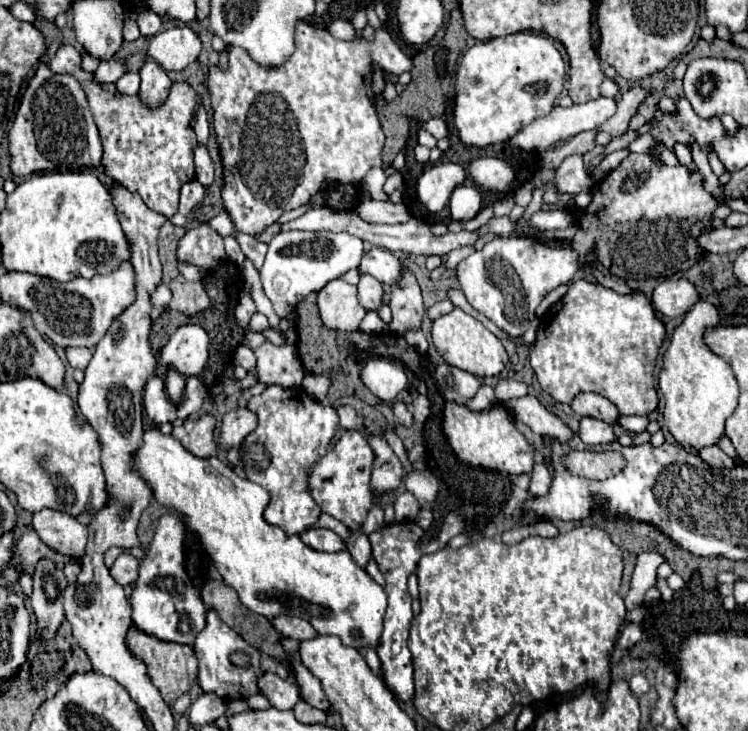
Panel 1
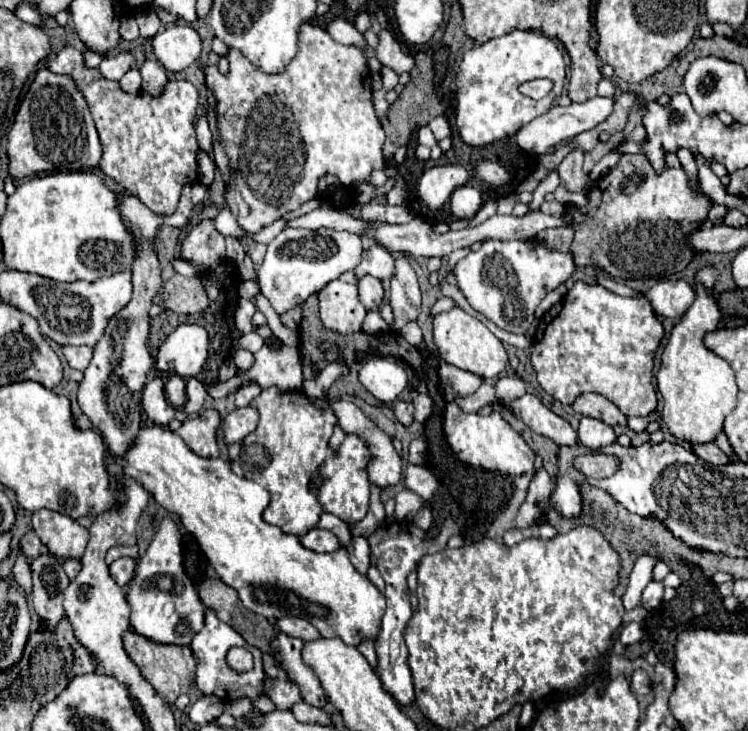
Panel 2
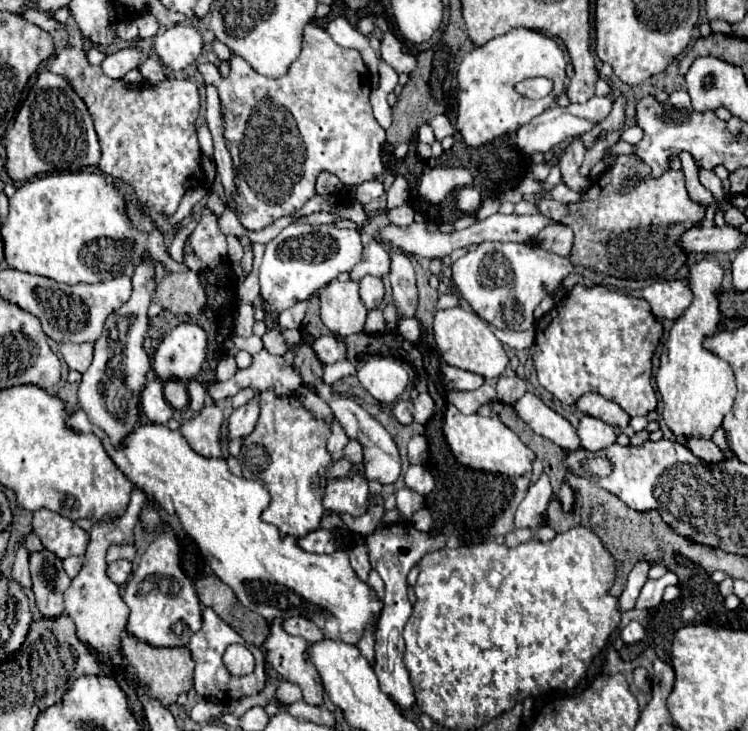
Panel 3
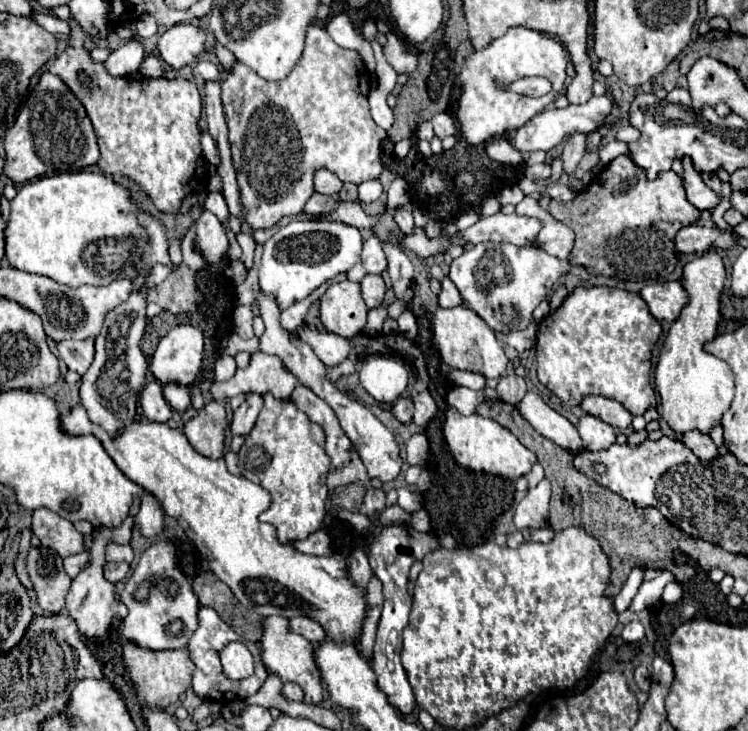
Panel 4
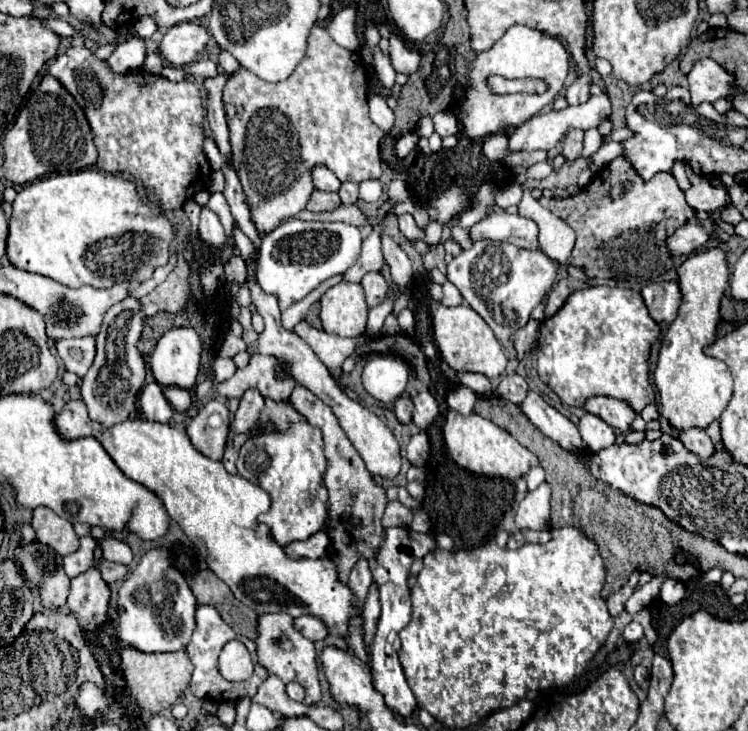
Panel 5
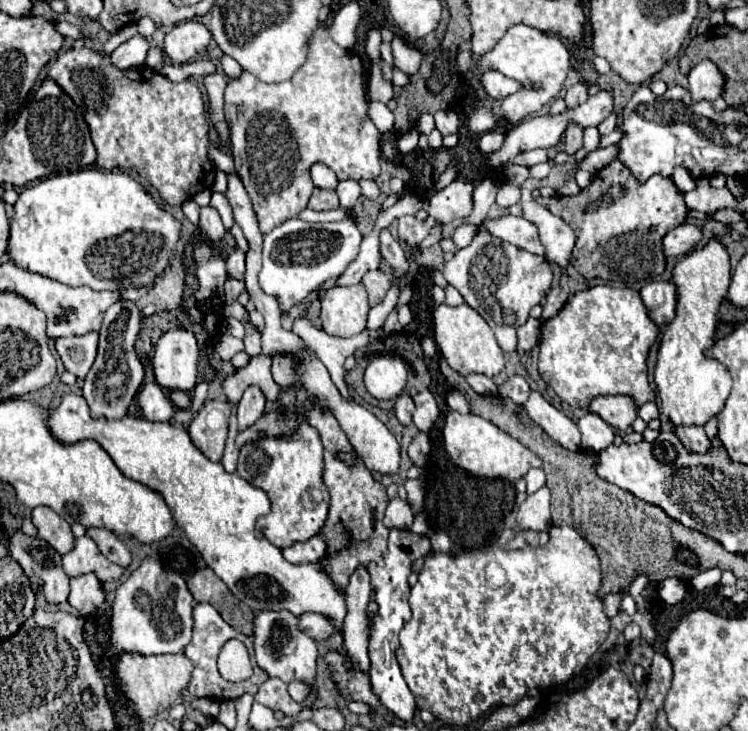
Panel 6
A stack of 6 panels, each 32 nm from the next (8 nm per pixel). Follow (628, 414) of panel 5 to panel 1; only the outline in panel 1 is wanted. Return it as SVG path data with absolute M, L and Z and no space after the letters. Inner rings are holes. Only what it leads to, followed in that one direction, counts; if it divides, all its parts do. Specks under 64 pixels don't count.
M582 392L578 394L574 400L572 400L572 410L578 414L578 416L592 416L592 418L600 418L608 424L616 424L622 416L620 412L616 410L616 406L600 396L600 394L594 394L594 392Z

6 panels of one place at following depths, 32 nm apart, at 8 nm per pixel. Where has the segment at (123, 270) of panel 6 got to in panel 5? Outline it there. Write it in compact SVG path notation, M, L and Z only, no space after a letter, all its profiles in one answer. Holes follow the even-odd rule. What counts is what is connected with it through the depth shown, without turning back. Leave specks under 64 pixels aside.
M80 170L72 174L60 174L26 184L14 204L8 230L6 254L10 262L26 272L48 276L70 288L80 288L84 284L92 288L108 288L116 282L146 282L152 278L158 266L166 266L172 240L174 222L162 216L162 210L150 204L146 196L140 196L136 184L122 176L102 170Z

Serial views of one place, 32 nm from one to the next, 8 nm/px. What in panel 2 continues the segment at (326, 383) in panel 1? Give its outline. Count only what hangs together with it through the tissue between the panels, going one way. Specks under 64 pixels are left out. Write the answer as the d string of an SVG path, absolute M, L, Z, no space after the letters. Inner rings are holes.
M343 362L331 363L315 379L304 380L302 389L307 396L324 399L324 394L332 383L349 372L349 367Z

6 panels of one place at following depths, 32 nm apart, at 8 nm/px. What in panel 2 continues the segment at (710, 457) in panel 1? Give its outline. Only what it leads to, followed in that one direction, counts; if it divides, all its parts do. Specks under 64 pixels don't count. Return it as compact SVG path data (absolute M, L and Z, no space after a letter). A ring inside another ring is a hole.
M714 442L700 444L700 446L692 446L692 452L698 458L702 458L704 462L708 462L708 464L726 464L728 462L728 456Z

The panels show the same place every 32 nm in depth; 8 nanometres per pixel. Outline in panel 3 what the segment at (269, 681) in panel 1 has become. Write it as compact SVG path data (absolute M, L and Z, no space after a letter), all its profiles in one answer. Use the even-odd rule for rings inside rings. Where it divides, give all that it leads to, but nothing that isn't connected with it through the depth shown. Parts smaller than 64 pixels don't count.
M282 680L280 686L278 686L278 694L276 696L278 696L280 704L292 704L292 702L302 700L302 690L296 684Z

